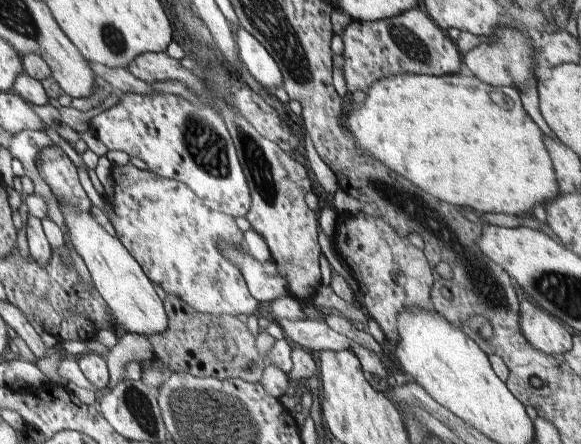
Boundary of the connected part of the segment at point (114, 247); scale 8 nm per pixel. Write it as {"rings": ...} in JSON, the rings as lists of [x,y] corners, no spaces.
{"rings":[[[59,203],[64,221],[67,225],[67,243],[80,259],[86,264],[91,275],[93,286],[100,292],[110,309],[114,324],[124,329],[124,332],[139,333],[140,335],[165,332],[168,318],[163,301],[156,294],[154,284],[144,273],[140,264],[122,245],[118,236],[110,235],[90,211],[83,212],[70,204]]]}

